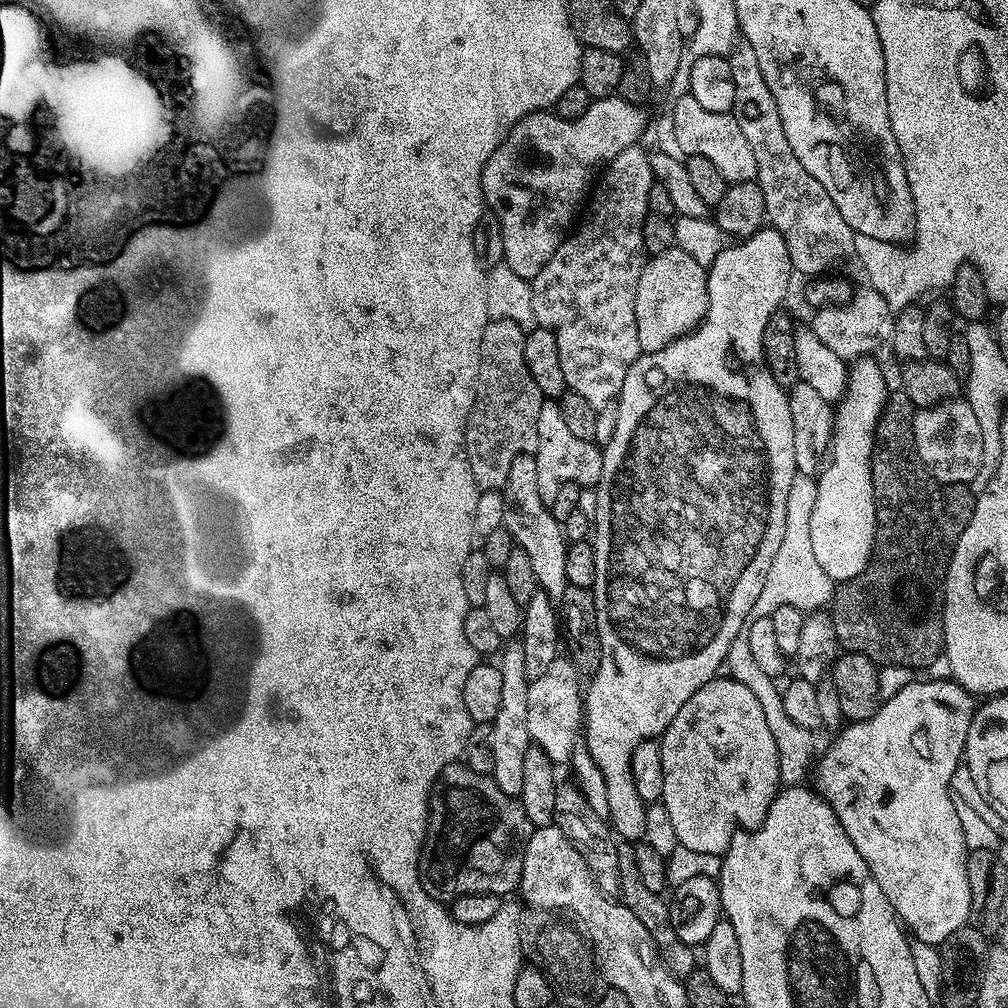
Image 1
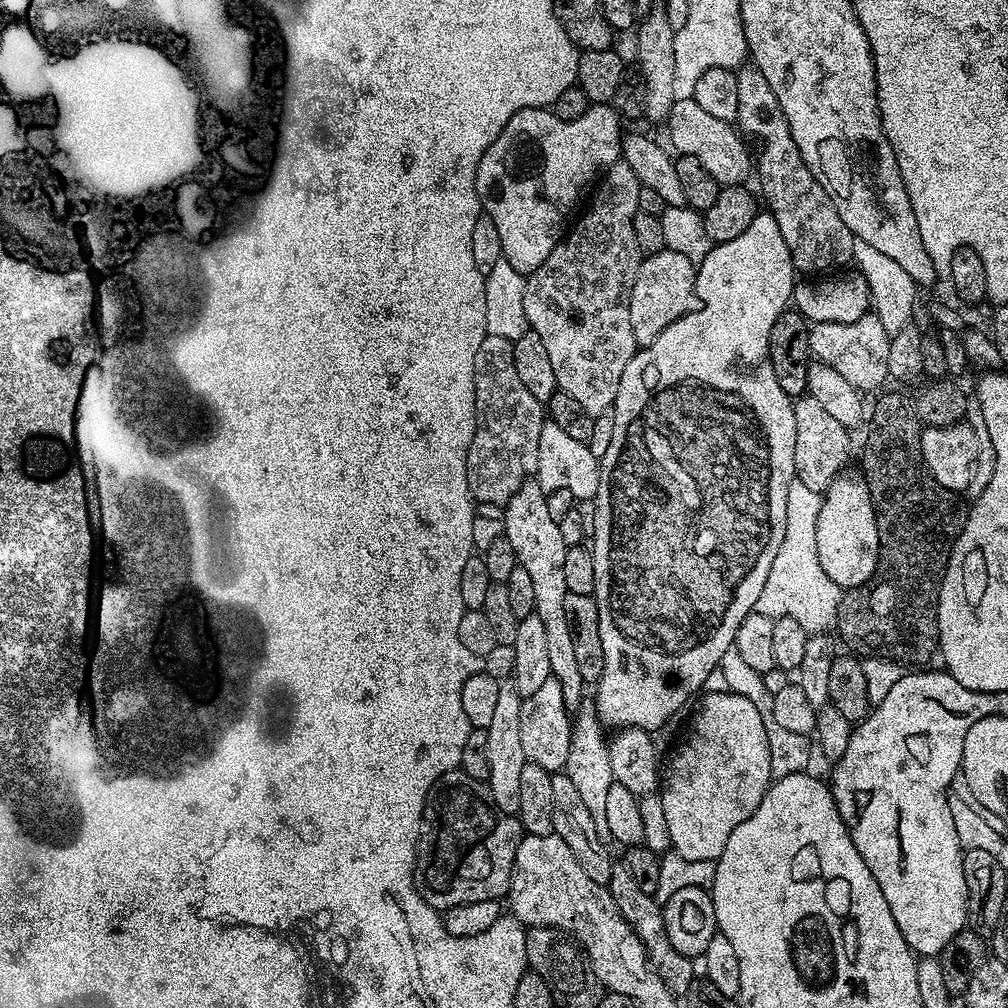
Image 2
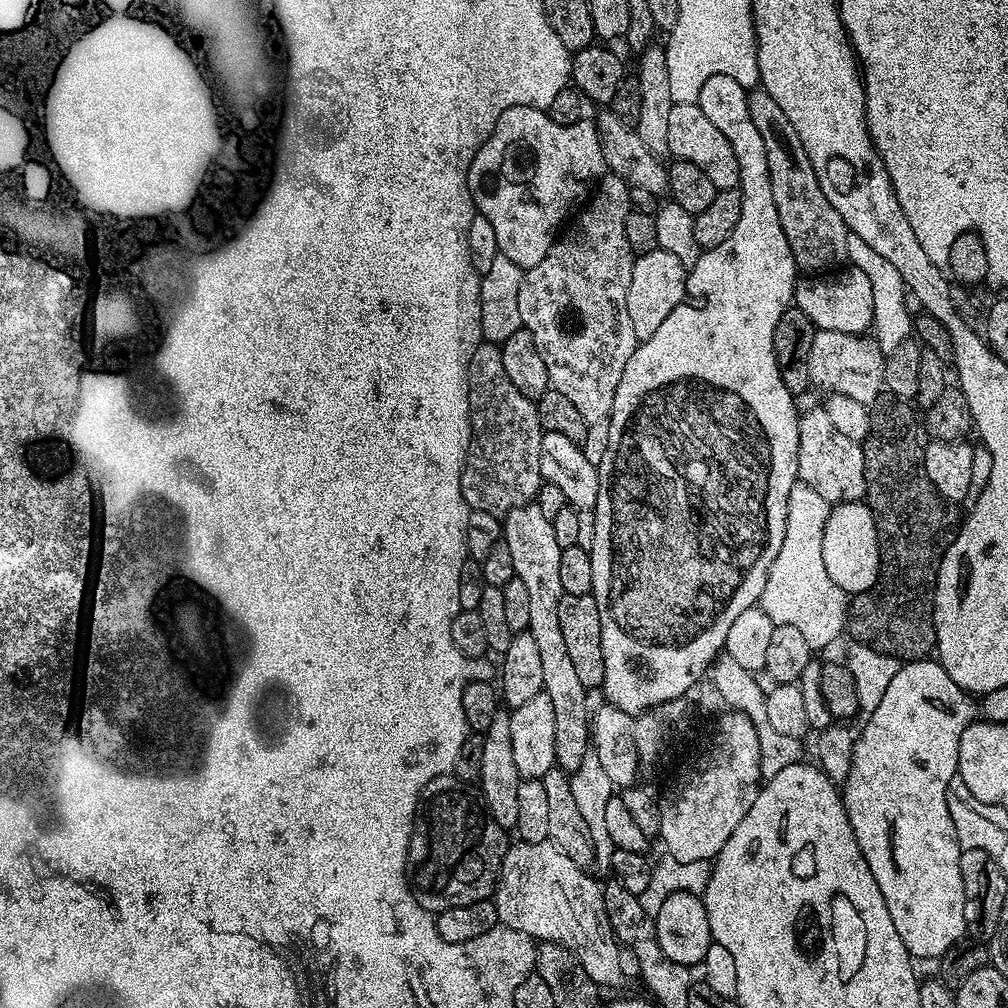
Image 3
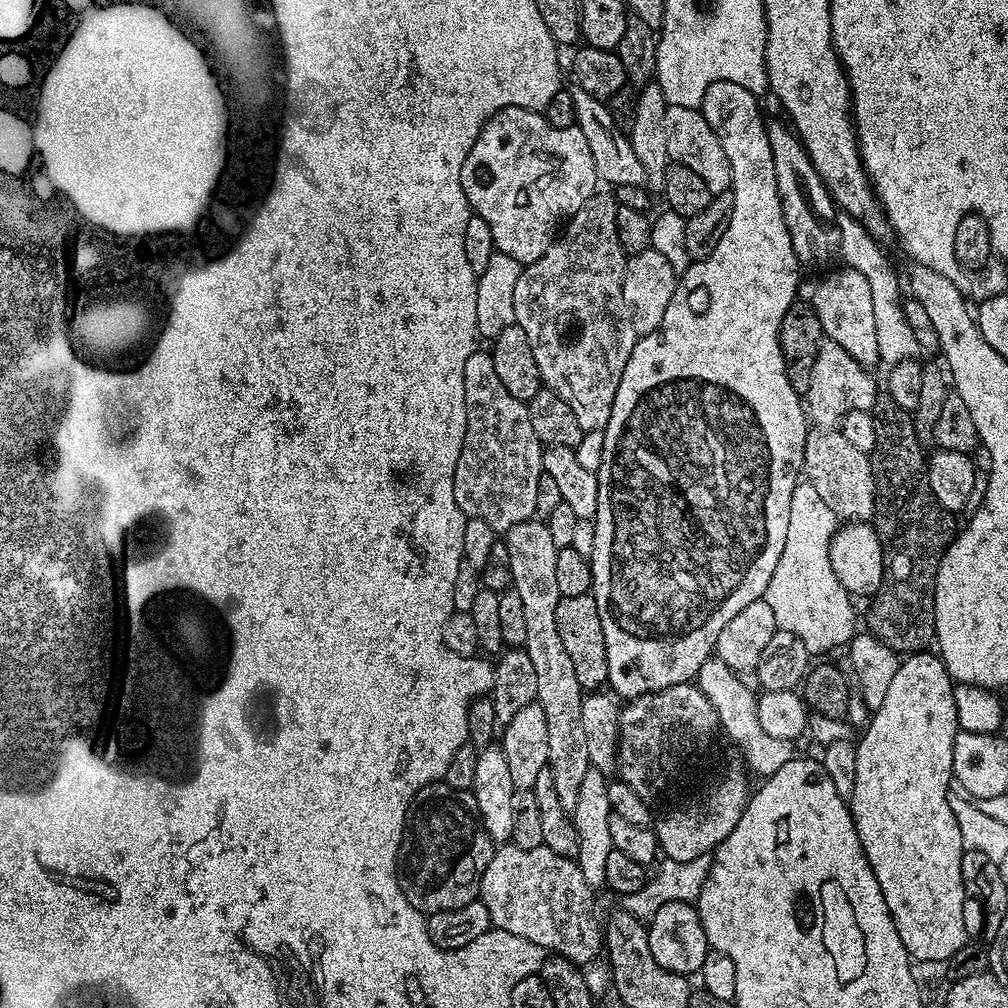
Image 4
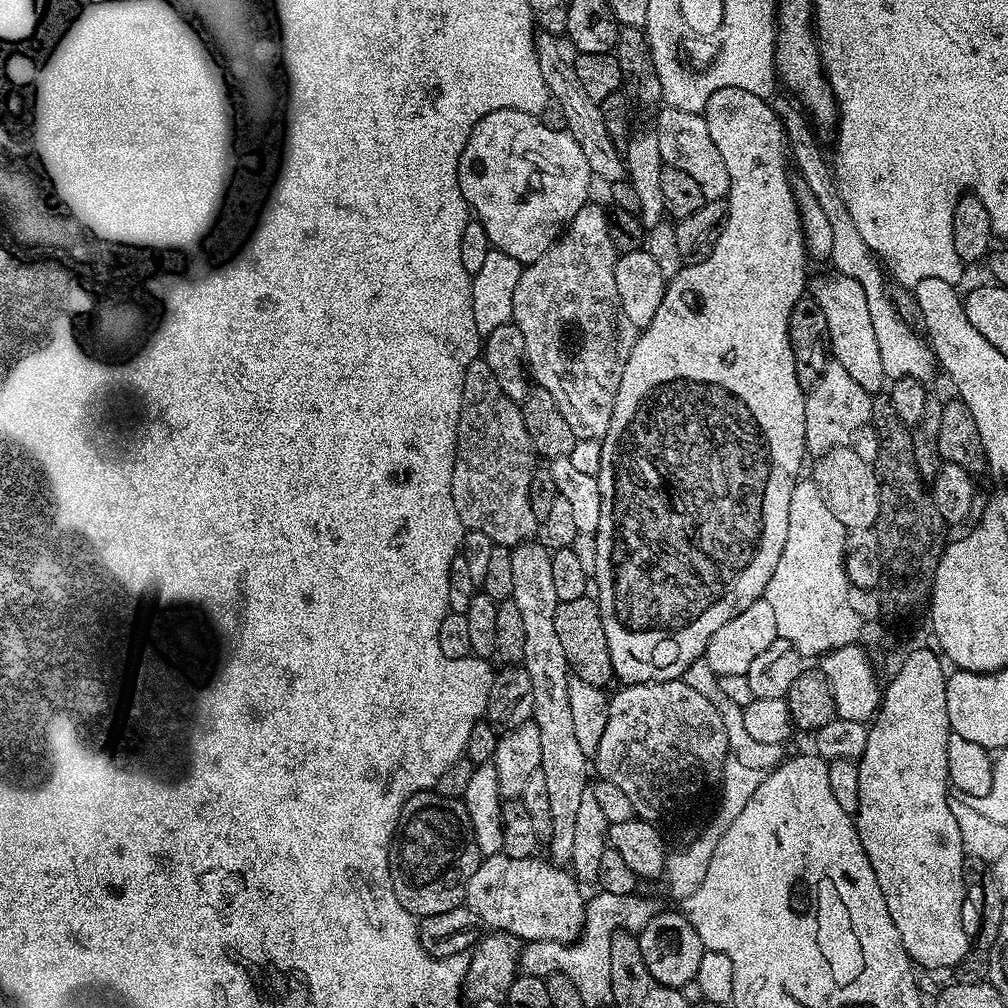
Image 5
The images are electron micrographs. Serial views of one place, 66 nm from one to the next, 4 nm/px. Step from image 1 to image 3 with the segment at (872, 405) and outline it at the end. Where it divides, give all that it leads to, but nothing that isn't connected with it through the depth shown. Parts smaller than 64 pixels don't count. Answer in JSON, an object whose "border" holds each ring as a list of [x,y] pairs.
{"border":[[[845,502],[833,507],[822,534],[822,562],[826,562],[826,574],[843,592],[869,592],[876,585],[880,578],[880,543],[876,519],[867,503]]]}

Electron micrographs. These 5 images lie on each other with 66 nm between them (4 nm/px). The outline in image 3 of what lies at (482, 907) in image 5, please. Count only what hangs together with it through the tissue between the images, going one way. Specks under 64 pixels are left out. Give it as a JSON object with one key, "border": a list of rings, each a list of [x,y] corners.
{"border":[[[546,839],[542,842],[516,845],[505,851],[500,863],[500,874],[494,885],[494,903],[496,905],[497,921],[509,932],[521,932],[523,936],[531,936],[533,941],[560,944],[569,948],[578,958],[582,970],[590,974],[590,978],[598,986],[609,984],[612,988],[620,988],[639,977],[640,967],[629,948],[617,941],[606,914],[603,887],[585,869],[579,868],[562,850]]]}

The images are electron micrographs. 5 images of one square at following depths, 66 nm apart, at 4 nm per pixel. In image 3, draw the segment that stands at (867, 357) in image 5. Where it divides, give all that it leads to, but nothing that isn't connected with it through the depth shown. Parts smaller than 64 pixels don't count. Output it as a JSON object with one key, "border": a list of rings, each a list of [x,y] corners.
{"border":[[[844,266],[827,274],[808,274],[797,279],[794,304],[821,332],[834,330],[842,334],[859,336],[871,329],[874,318],[873,287],[870,286],[866,274],[853,266]]]}

